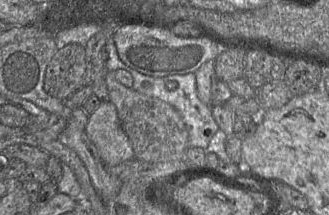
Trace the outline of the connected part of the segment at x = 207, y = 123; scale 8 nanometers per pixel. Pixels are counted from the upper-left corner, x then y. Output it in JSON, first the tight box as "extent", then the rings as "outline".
{"extent":[105,35,219,149],"outline":[[[112,35],[106,40],[105,50],[107,52],[107,59],[105,60],[106,70],[115,71],[117,69],[123,69],[128,71],[133,77],[132,89],[147,96],[158,98],[172,105],[179,112],[188,130],[188,147],[205,149],[209,145],[215,132],[218,132],[219,126],[212,116],[211,106],[204,104],[197,95],[194,73],[168,75],[165,77],[144,75],[121,61]]]}

